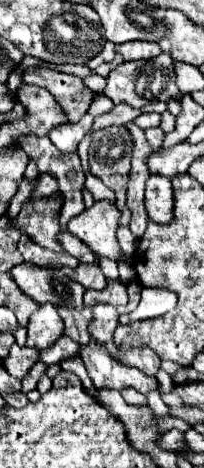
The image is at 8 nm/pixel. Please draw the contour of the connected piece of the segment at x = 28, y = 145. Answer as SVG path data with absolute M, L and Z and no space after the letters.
M27 135L19 147L37 161L41 173L51 173L59 189L65 193L65 205L61 209L61 225L65 227L71 217L85 209L81 189L85 185L85 173L77 153L61 153L49 137L39 139L37 135Z

